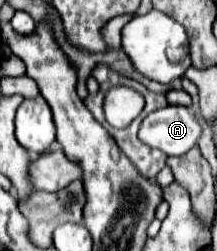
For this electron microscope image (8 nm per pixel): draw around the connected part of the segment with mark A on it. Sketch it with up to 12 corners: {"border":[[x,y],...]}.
{"border":[[165,106],[143,120],[139,138],[167,156],[199,142],[199,118]]}

